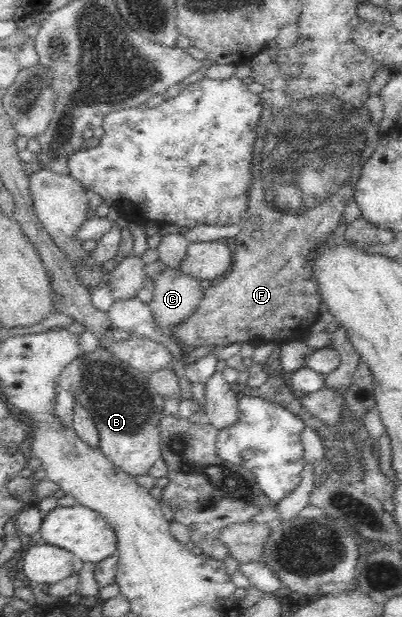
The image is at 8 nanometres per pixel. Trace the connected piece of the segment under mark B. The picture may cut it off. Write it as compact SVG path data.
M104 347L90 352L78 355L58 377L58 387L74 394L77 399L72 409L71 425L88 447L100 450L116 468L122 469L134 479L148 476L154 463L161 459L159 423L164 414L164 399L150 387L146 374L132 369Z

